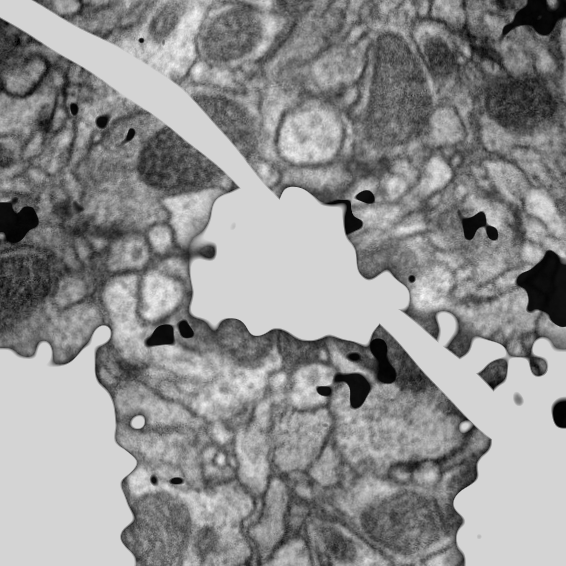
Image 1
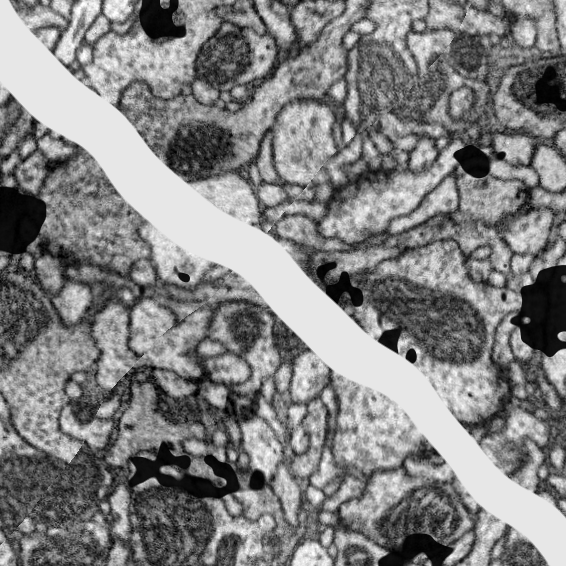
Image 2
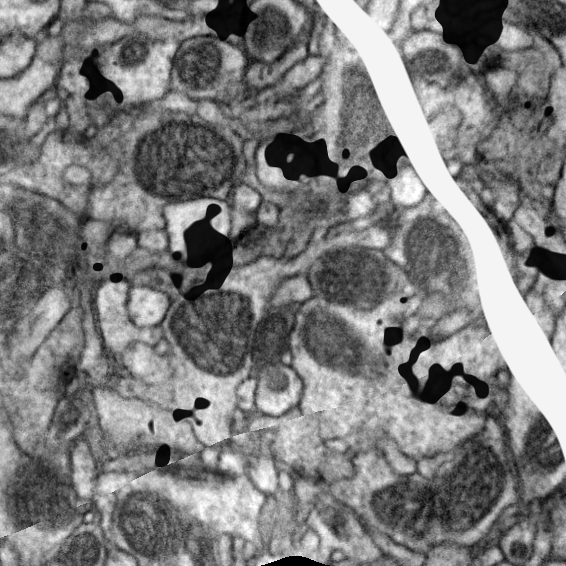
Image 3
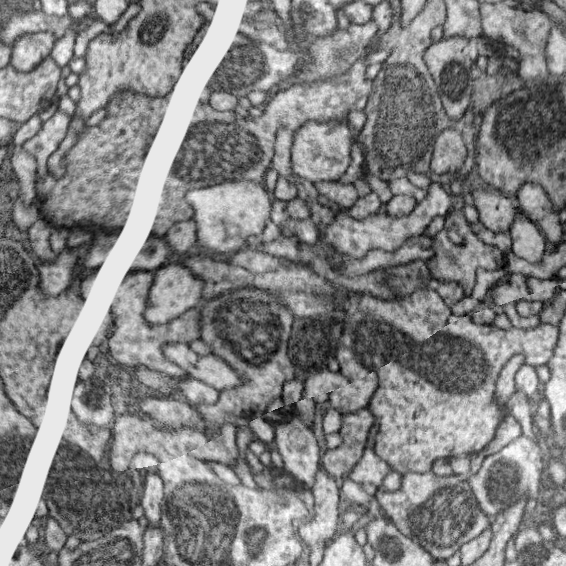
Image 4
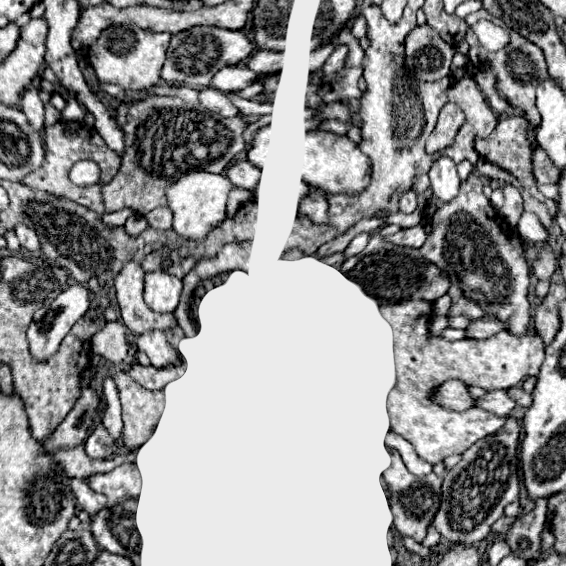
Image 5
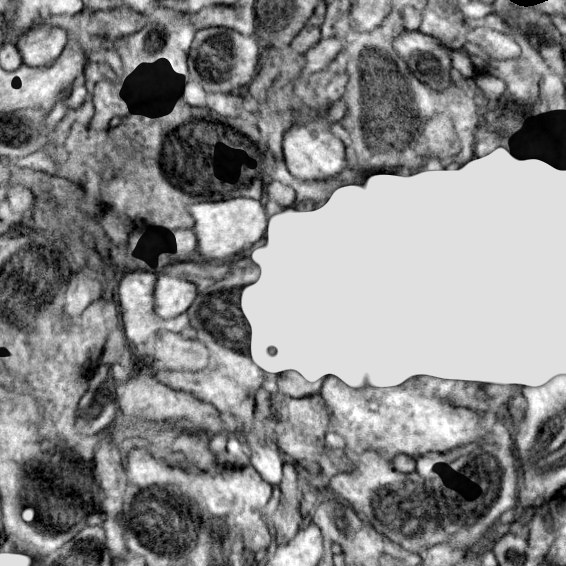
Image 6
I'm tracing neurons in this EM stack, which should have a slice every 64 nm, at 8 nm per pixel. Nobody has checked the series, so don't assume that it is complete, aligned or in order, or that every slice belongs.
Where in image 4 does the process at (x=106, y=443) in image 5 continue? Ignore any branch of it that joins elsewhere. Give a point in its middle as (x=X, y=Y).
(x=153, y=482)

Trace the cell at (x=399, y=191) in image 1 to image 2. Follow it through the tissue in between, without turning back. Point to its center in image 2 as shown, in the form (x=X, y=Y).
(x=426, y=154)

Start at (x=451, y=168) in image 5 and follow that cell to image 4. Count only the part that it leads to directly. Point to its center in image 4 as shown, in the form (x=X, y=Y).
(x=346, y=236)

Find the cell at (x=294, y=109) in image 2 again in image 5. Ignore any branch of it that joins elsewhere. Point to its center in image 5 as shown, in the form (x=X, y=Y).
(x=329, y=163)

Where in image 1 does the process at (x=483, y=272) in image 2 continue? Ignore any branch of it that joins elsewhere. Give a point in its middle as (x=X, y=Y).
(x=464, y=291)

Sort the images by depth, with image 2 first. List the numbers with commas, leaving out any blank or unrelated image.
2, 4, 1, 6, 3, 5

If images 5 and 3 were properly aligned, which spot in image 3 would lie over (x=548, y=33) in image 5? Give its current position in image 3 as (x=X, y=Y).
(x=564, y=32)

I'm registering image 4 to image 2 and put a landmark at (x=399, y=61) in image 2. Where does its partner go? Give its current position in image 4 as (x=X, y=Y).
(x=421, y=81)

